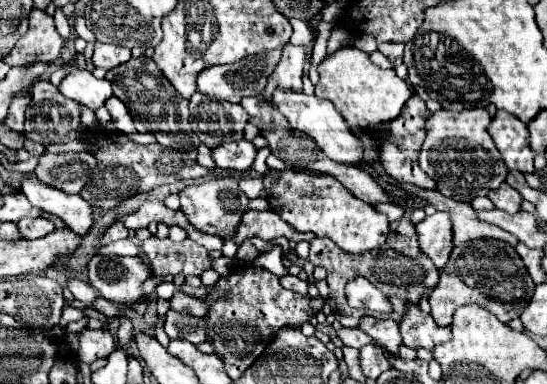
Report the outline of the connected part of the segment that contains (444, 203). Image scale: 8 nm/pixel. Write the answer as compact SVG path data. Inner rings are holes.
M401 185L401 189L405 189L409 195L429 201L429 205L433 205L437 211L445 211L451 217L453 223L453 245L461 245L465 241L473 241L479 237L491 237L491 239L501 239L507 241L509 245L517 245L517 237L503 231L503 229L495 229L491 225L483 225L469 203L459 203L459 201L451 201L449 197L443 197L439 191L427 191L427 189L417 189L415 185Z

